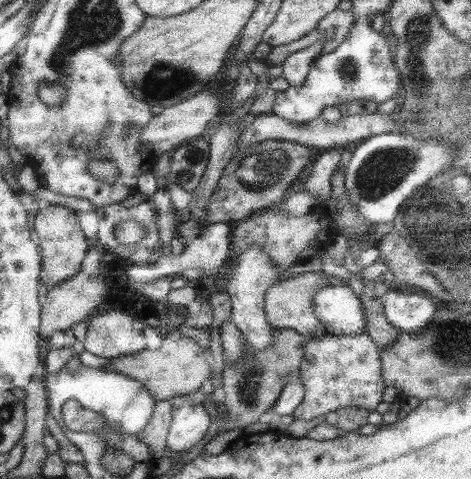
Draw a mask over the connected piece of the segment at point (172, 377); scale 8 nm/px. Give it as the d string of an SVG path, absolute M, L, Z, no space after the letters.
M163 338L161 348L141 350L133 354L111 358L101 369L117 371L141 383L156 401L167 401L183 395L196 395L205 380L211 378L211 368L207 362L207 350L203 350L195 340L179 338L177 342Z

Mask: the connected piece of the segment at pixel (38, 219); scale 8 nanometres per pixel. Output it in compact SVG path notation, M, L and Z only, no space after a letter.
M52 199L44 210L39 210L33 220L33 229L38 237L40 252L40 285L51 288L74 276L80 270L81 259L85 256L89 241L85 239L76 218L76 212L67 202Z

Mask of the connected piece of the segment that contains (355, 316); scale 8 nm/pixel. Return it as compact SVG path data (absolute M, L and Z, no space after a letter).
M332 281L311 298L313 314L331 334L363 334L365 317L359 297L345 284Z

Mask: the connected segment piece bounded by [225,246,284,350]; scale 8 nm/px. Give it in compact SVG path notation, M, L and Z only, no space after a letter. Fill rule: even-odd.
M251 246L235 258L235 266L231 268L230 274L227 275L225 291L229 295L231 304L229 319L241 331L248 349L263 350L273 340L276 330L271 328L271 325L265 319L265 313L263 312L264 293L267 288L275 283L276 277L283 271L281 268L275 268L259 248Z

